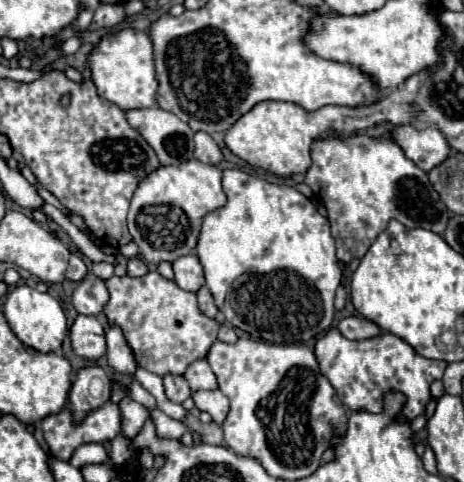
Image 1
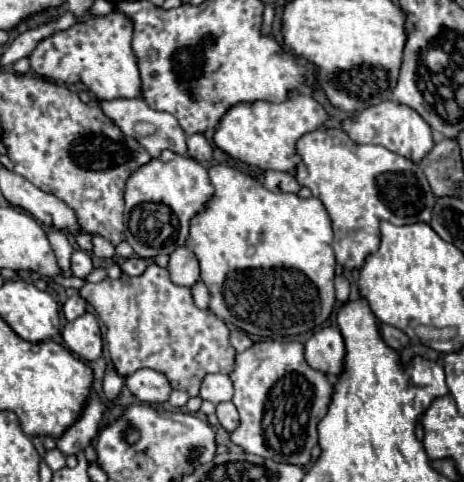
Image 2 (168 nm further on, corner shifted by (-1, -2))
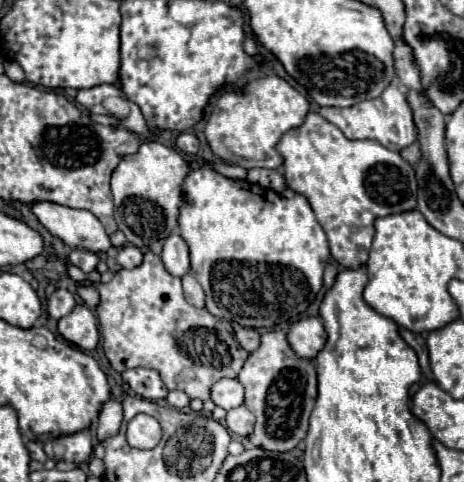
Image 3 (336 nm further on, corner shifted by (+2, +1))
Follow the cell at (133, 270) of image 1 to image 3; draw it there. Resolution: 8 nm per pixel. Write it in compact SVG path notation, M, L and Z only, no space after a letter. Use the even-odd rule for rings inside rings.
M125 245L119 255L117 255L117 263L123 267L123 269L133 269L133 267L139 267L143 261L143 251L135 245Z

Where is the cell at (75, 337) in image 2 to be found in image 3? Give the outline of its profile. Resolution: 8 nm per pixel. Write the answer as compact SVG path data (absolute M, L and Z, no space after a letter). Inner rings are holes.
M77 305L67 317L59 319L59 333L83 351L93 351L99 341L95 311L87 305Z

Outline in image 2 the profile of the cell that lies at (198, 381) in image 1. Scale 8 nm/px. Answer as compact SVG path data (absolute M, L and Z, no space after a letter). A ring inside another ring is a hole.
M208 374L204 378L204 384L200 388L200 398L202 400L210 400L212 404L220 404L220 402L228 402L234 396L234 386L230 376L224 374Z

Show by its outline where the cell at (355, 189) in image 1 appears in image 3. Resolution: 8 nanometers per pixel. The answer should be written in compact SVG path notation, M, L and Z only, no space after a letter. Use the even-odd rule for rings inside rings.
M309 113L301 127L287 131L277 151L285 159L289 189L309 199L327 233L331 255L343 269L359 269L367 263L373 219L417 207L417 179L411 163L377 141L349 141L319 113Z

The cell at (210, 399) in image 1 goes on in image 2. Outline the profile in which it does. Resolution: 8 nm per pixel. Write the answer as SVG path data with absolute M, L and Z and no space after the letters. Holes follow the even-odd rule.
M224 402L224 404L218 404L216 406L216 416L220 420L220 426L226 428L228 432L236 430L238 424L240 424L240 416L238 416L238 410L232 402Z

